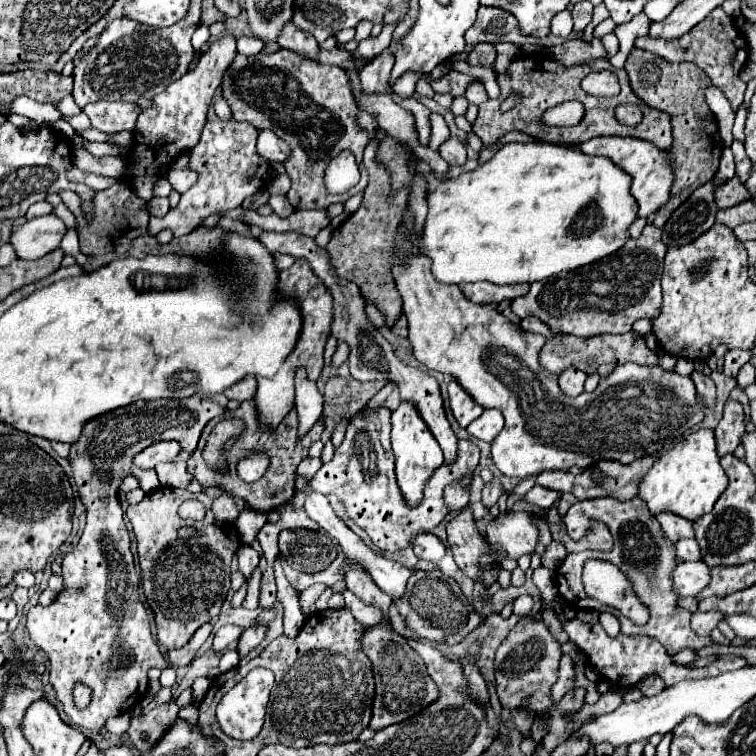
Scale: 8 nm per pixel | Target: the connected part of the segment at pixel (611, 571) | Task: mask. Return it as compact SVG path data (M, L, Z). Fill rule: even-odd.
M587 561L583 569L583 583L589 597L619 609L635 625L645 625L649 610L637 599L625 573L607 561Z

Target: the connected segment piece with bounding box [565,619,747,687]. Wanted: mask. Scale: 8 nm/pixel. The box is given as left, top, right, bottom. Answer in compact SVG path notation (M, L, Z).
M571 619L567 621L565 625L565 631L569 635L569 639L585 653L587 659L591 659L593 667L597 667L599 675L605 677L611 685L617 685L617 687L633 687L637 685L645 675L649 673L659 673L665 681L665 685L673 685L677 681L683 681L683 679L701 679L701 677L713 677L713 675L719 675L723 671L733 671L733 669L741 669L747 665L747 661L743 657L737 657L734 655L724 655L724 658L720 657L716 662L703 667L703 669L687 669L683 665L675 665L671 663L671 657L669 653L663 649L663 645L659 645L655 639L651 637L639 637L639 635L623 635L619 633L617 637L609 637L603 627L597 623L597 625L587 625L579 619Z

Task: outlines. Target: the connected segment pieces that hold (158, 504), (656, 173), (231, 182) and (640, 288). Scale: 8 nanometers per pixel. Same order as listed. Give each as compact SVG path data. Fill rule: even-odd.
M157 489L145 495L141 503L129 505L127 517L137 539L139 567L143 575L141 583L147 603L155 615L157 639L167 649L183 647L203 623L215 619L221 611L231 587L231 559L241 545L239 533L235 525L221 523L213 517L211 499L207 495L185 489ZM185 499L199 499L207 505L203 521L183 521L177 515L177 509ZM187 523L197 531L193 539L181 539L177 535L177 531Z
M595 137L591 141L581 143L581 151L585 155L599 155L611 159L619 169L627 171L631 175L631 195L637 201L637 217L649 217L655 213L663 203L669 201L669 189L673 183L673 173L671 173L671 163L667 159L665 151L659 151L655 145L649 141L633 139L633 137Z
M219 117L207 119L201 141L191 149L189 161L189 169L197 173L197 183L181 195L179 205L163 219L151 217L149 233L157 235L161 229L171 229L175 237L183 237L199 229L209 215L241 207L247 197L263 191L273 177L273 167L257 153L257 135L259 131L249 123L239 123L235 119L223 121Z
M651 223L645 225L639 239L629 239L619 251L611 253L609 257L595 261L593 265L585 265L575 271L563 271L557 277L549 277L537 283L531 283L531 289L525 297L515 299L511 303L511 311L519 317L539 317L547 327L551 327L551 333L565 333L565 335L577 335L583 339L603 335L603 333L627 333L631 331L633 321L641 317L655 319L659 315L661 305L661 273L663 273L663 257L667 247L661 243L661 229L653 227Z

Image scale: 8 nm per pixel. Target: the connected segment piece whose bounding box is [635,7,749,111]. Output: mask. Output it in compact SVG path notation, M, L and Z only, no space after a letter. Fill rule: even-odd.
M717 7L715 11L711 11L711 15L699 23L699 27L695 27L695 31L687 31L687 35L681 35L679 39L649 39L649 35L639 37L635 41L637 49L645 49L651 51L667 61L691 61L697 67L701 67L711 81L715 83L715 87L719 87L723 91L723 95L727 95L733 111L739 109L739 105L743 103L743 95L745 95L745 83L739 81L739 73L747 63L747 41L745 37L735 29L733 17L727 17L725 11L721 7ZM727 23L727 29L725 29Z

